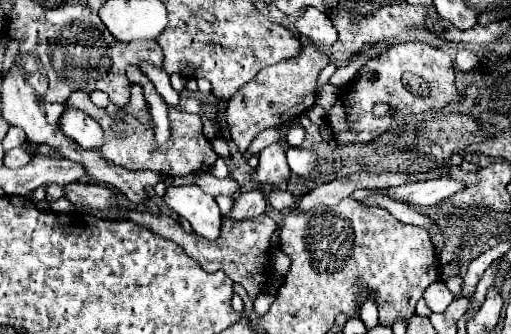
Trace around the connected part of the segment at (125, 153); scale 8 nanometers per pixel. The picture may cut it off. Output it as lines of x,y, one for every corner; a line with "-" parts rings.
72,92
72,96
66,100
66,106
78,108
98,120
98,124
104,128
104,132
112,138
112,142
102,148
102,156
118,166
130,168
130,170
152,170
164,176
186,176
198,170
208,170
216,162
216,152
212,150
208,138
202,132
202,120
198,114
188,114
188,112
176,112
172,108
172,136
164,146
158,146
154,140
154,130
142,126
134,116
124,114
124,118
110,118
106,110
94,106
90,102
90,96
84,92

